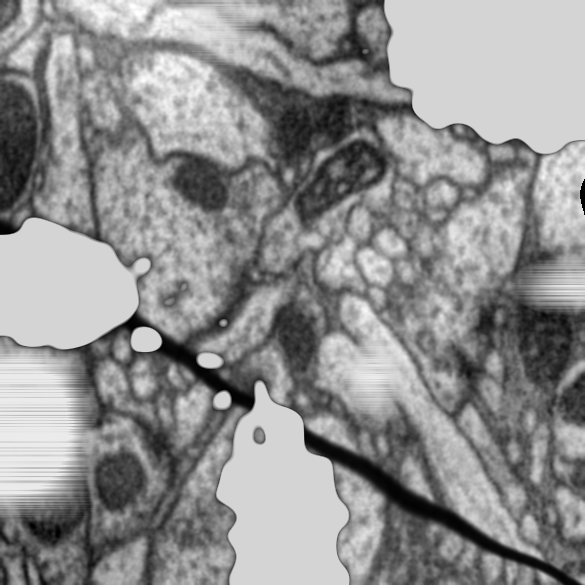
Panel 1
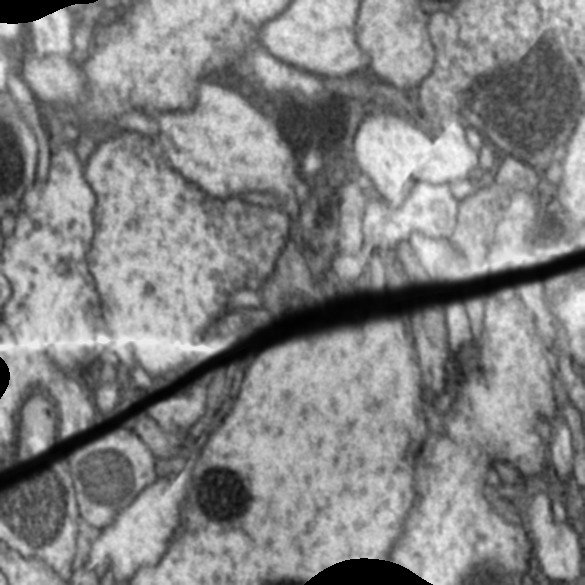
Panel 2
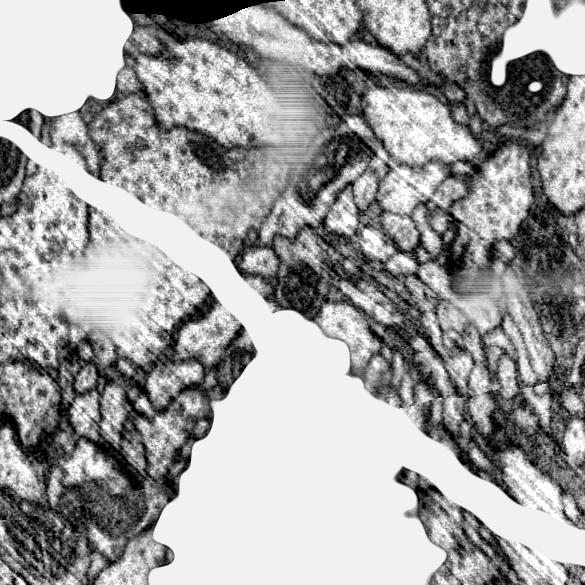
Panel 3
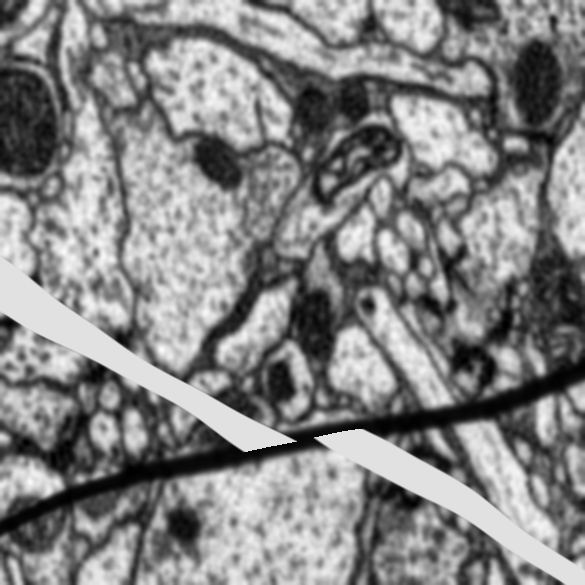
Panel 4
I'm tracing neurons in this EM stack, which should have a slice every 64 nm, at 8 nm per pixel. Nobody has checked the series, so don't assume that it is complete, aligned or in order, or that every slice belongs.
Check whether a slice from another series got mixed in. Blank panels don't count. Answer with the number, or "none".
none

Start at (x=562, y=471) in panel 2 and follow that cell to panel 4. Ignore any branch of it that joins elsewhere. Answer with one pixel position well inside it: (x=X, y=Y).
(x=546, y=424)

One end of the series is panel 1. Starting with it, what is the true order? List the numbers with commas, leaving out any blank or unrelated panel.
1, 4, 3, 2

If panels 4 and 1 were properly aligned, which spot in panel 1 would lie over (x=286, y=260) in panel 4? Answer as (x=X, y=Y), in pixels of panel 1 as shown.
(x=269, y=275)

